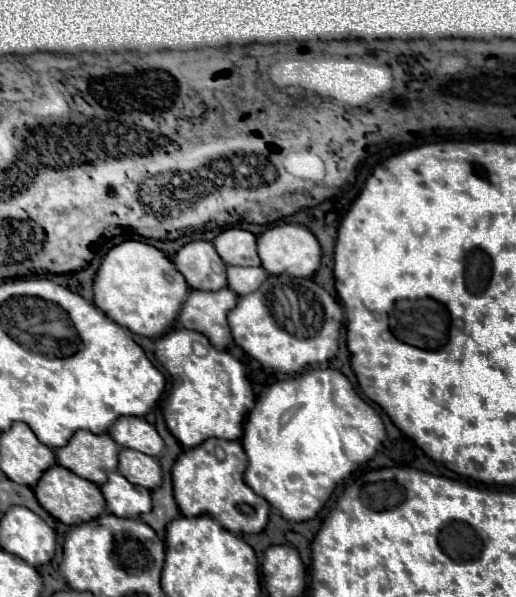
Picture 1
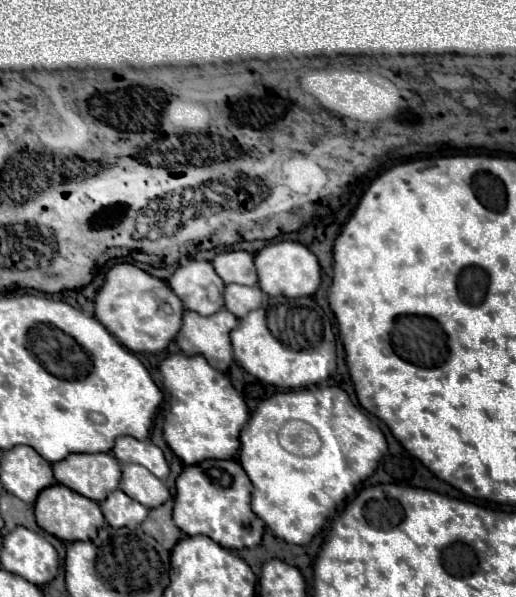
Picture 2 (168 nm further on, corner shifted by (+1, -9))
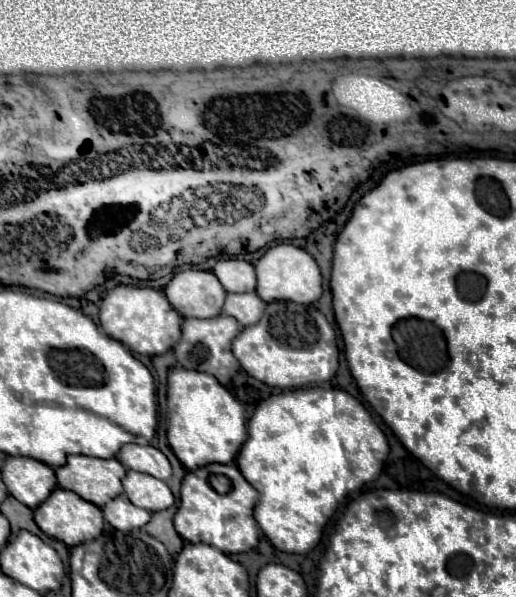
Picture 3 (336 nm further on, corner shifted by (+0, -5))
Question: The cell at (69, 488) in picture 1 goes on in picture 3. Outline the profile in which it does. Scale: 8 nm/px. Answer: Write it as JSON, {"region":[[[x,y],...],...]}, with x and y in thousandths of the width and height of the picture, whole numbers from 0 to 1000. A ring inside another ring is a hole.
{"region":[[[109,817],[70,854],[66,854],[66,871],[74,884],[93,894],[97,901],[109,901],[124,908],[128,915],[151,915],[163,908],[174,908],[198,894],[202,884],[202,864],[198,854],[167,838],[159,838],[147,824]]]}

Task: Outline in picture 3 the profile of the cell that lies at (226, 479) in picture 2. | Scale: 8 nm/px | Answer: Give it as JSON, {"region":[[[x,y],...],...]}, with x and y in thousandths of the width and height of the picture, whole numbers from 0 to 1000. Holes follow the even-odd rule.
{"region":[[[407,777],[360,794],[349,824],[349,848],[337,864],[337,884],[353,905],[368,911],[407,911],[434,928],[465,928],[492,921],[500,915],[504,884],[492,871],[492,848],[500,841],[500,824],[492,814],[477,811],[477,801],[461,791],[453,777]],[[411,797],[442,801],[442,821],[434,827],[419,824],[407,811]]]}

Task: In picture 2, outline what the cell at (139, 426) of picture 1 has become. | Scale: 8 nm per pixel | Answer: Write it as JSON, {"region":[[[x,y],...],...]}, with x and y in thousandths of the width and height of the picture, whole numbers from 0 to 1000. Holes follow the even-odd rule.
{"region":[[[231,730],[219,747],[219,764],[238,777],[281,781],[293,794],[320,804],[328,797],[328,777],[316,757],[293,737],[266,737],[258,730]]]}

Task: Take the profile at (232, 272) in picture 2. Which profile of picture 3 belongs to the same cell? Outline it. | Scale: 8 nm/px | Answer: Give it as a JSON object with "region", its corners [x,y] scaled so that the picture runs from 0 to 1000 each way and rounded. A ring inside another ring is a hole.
{"region":[[[426,436],[411,456],[419,459],[438,489],[473,492],[492,489],[496,482],[492,446],[473,436]]]}

